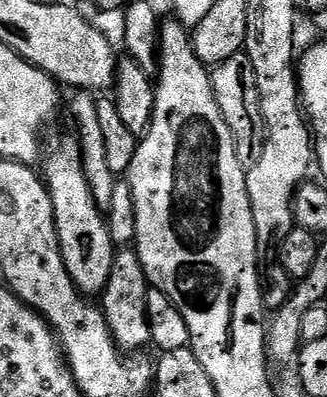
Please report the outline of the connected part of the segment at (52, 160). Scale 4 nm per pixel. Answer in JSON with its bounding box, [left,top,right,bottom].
[45,137,117,296]

